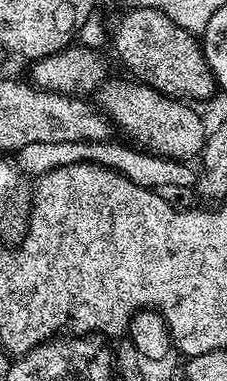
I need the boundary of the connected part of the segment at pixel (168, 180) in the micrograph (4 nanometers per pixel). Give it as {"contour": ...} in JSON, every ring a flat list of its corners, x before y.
{"contour":[[108,140,106,142,29,144,17,152,17,164,24,175,38,176,45,172,53,172,53,168,61,168,62,166,68,166,69,164,77,164,78,162,96,162,99,166,105,166,110,170,116,170,118,174,124,174,126,178,133,180,133,184,137,184,146,190,154,190,156,192,168,192,167,190,187,190,190,186,192,189,192,187,196,185,197,170,196,167,191,167,192,163,190,161,177,158,163,158,160,154,150,153,142,148,136,148,134,145,131,145,132,147,121,146,115,141,116,140]]}

